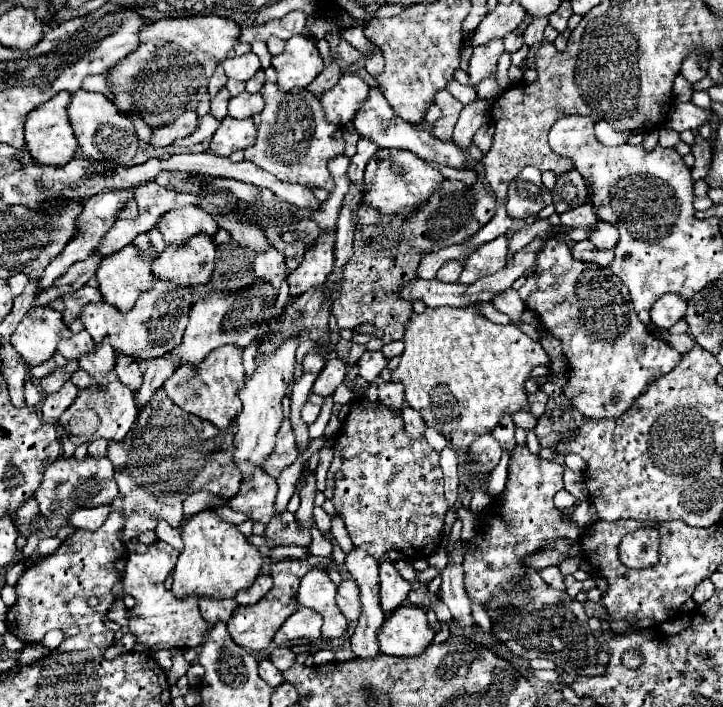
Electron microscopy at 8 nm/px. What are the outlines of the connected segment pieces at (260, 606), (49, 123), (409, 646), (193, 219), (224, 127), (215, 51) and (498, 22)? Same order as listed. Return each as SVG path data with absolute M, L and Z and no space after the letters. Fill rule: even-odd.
M310 555L308 559L294 559L294 561L278 561L278 563L274 563L272 569L270 569L270 575L274 579L274 587L270 589L270 593L264 599L260 599L260 603L254 603L254 605L248 605L248 607L238 607L234 611L234 615L232 615L232 619L228 621L228 633L234 639L234 643L238 643L240 647L250 649L250 651L266 649L272 643L272 639L274 639L276 631L280 629L280 625L292 613L298 611L296 591L300 587L300 579L310 569L326 571L330 561L332 561L332 557L314 557L314 555Z
M58 93L56 97L52 97L50 101L42 103L40 107L36 107L28 119L26 119L26 147L30 151L30 155L34 157L36 163L40 165L56 165L62 167L66 165L70 159L74 159L76 151L78 151L78 141L74 137L74 131L70 127L66 109L70 105L70 93Z
M398 607L380 629L380 651L394 657L416 657L424 653L436 631L428 625L426 611L420 607Z
M188 205L188 207L168 211L162 217L162 221L158 223L158 229L162 231L166 243L184 245L188 239L192 239L194 235L200 235L200 233L214 239L216 231L218 231L218 223L204 209Z
M226 117L210 141L210 153L228 157L230 153L252 147L254 143L256 143L256 125L252 117L244 121Z
M218 15L160 19L150 23L140 31L140 47L116 63L106 77L116 95L114 105L120 111L134 107L134 113L138 113L150 127L164 125L180 117L184 111L194 111L202 95L206 95L206 83L216 65L226 59L238 37L240 25Z
M516 1L510 5L496 5L478 25L478 29L472 35L472 45L486 45L490 39L502 39L506 33L514 31L522 19L526 17L524 7L520 7Z

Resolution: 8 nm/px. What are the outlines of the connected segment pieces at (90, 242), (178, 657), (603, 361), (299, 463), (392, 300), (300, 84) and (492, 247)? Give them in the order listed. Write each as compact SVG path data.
M106 191L104 195L96 195L96 197L88 199L88 203L84 203L84 213L80 215L80 235L76 239L72 239L72 243L68 243L68 247L56 259L52 259L52 263L44 269L44 275L40 275L40 279L38 279L36 293L46 291L58 277L62 277L70 269L72 263L82 261L82 259L86 259L86 257L90 257L94 253L94 249L100 243L100 239L116 223L118 211L124 207L124 201L128 201L130 197L134 197L134 191Z
M172 649L172 653L174 653L174 665L168 671L168 683L170 685L174 685L182 675L186 675L186 671L190 667L190 663L184 659L184 655L182 655L180 649Z
M550 239L538 253L536 261L538 283L526 301L526 307L538 311L540 321L546 331L562 343L562 353L568 359L570 371L566 373L568 383L564 395L570 403L588 419L616 419L626 413L632 403L646 391L646 387L672 371L680 363L680 353L668 343L656 339L648 327L636 317L630 301L630 293L624 283L606 267L596 267L594 263L580 263L572 259L572 253L564 239Z
M318 437L318 439L314 439L314 441L310 441L310 447L302 453L302 455L298 455L296 457L296 461L292 463L292 467L286 467L280 475L278 475L278 479L276 479L276 483L278 483L278 499L276 499L276 511L284 511L286 509L286 505L288 505L288 501L290 501L290 497L294 495L294 491L296 491L296 483L298 483L298 479L300 479L300 471L302 471L302 467L306 465L306 461L316 453L316 451L320 451L322 447L326 447L326 443L324 443L324 437Z
M448 179L430 203L412 215L408 223L404 223L404 219L388 219L388 215L380 215L380 211L372 211L372 207L364 207L364 203L360 203L354 257L344 269L342 293L332 309L340 329L354 329L360 323L372 323L392 339L402 339L412 315L412 303L400 299L396 295L396 287L400 287L400 283L408 283L408 279L416 279L416 269L424 255L464 243L478 233L478 229L492 219L494 209L496 199L482 183L476 183L470 189L462 181Z
M294 35L286 41L284 53L272 57L272 67L278 73L278 87L284 93L290 89L304 89L324 69L314 39L306 35Z
M500 235L490 243L480 245L464 263L464 271L458 279L462 285L470 285L486 275L498 273L506 265L508 257L508 237Z

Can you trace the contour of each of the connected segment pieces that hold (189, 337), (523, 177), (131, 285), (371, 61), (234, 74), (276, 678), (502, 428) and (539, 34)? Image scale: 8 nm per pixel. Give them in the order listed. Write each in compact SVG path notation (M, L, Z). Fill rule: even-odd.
M254 283L232 295L210 293L208 299L198 301L190 311L190 321L184 331L182 343L172 351L176 355L174 365L176 367L186 365L186 363L198 365L200 361L206 359L206 355L210 351L214 351L226 343L232 343L240 349L248 347L256 339L260 325L268 323L274 317L272 299L274 299L274 291L272 291L272 287L268 287L268 283Z
M524 167L520 175L508 187L506 209L514 219L536 215L540 209L552 203L552 193L542 185L540 171L536 167Z
M126 245L122 251L104 257L100 269L96 271L96 279L100 285L98 289L102 291L104 301L114 305L118 311L130 311L136 305L140 293L148 291L154 281L152 261L154 257L150 255L150 251L140 251L136 245Z
M374 51L374 55L366 57L366 71L368 71L372 77L380 75L382 69L384 69L384 57L382 57L380 51Z
M246 53L246 55L234 57L234 59L226 59L222 65L224 65L224 71L228 77L238 79L238 81L248 81L260 69L260 59L254 53Z
M270 659L260 661L258 667L260 667L260 677L262 677L270 687L278 687L278 685L284 681L284 679L282 679L282 673L272 665Z
M504 417L502 423L498 423L496 431L492 433L492 435L498 439L498 443L502 445L502 449L506 449L506 451L514 451L514 447L516 447L514 429L516 429L516 427L514 427L514 423L512 423L512 417Z
M534 19L528 25L528 29L524 31L524 41L526 41L528 47L532 47L532 45L536 45L536 43L540 43L544 39L546 25L548 25L548 19Z

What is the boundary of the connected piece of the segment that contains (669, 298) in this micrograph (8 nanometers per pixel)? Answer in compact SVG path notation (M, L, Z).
M666 293L664 297L658 299L658 303L652 307L652 323L658 329L670 329L676 321L680 321L684 317L688 301L682 299L676 293Z

